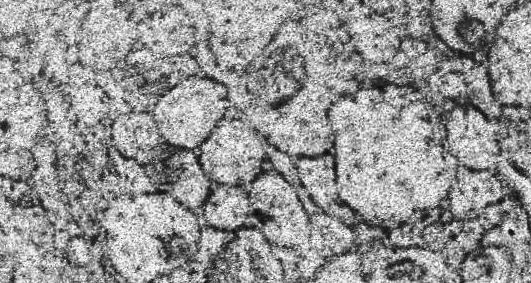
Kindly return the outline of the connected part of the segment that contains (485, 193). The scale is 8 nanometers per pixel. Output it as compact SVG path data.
M459 164L449 194L449 208L457 222L483 214L487 204L495 204L499 198L501 186L489 172L471 172Z

